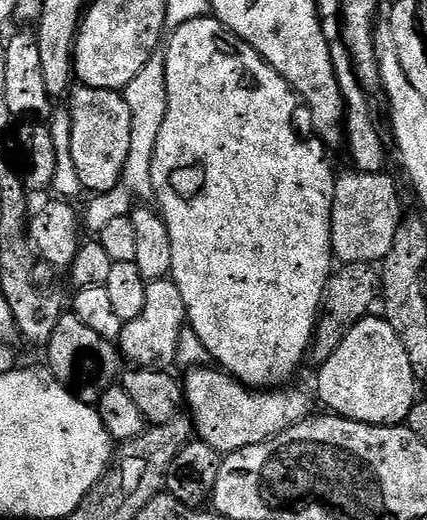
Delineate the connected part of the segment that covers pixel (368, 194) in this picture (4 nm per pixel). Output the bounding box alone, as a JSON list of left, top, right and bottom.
[332,171,405,265]

